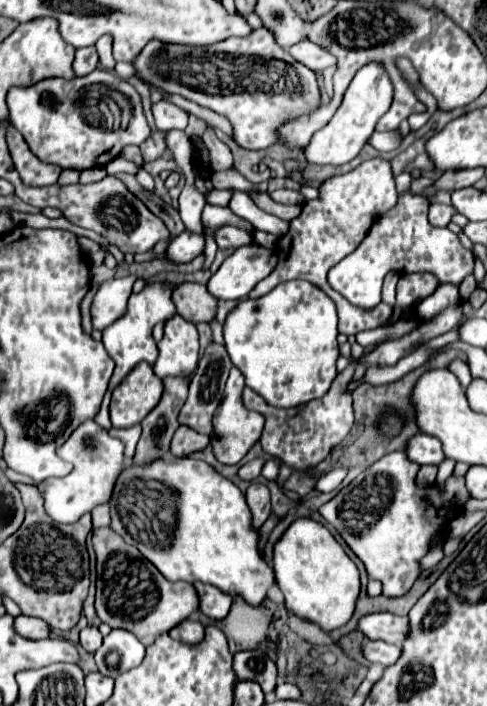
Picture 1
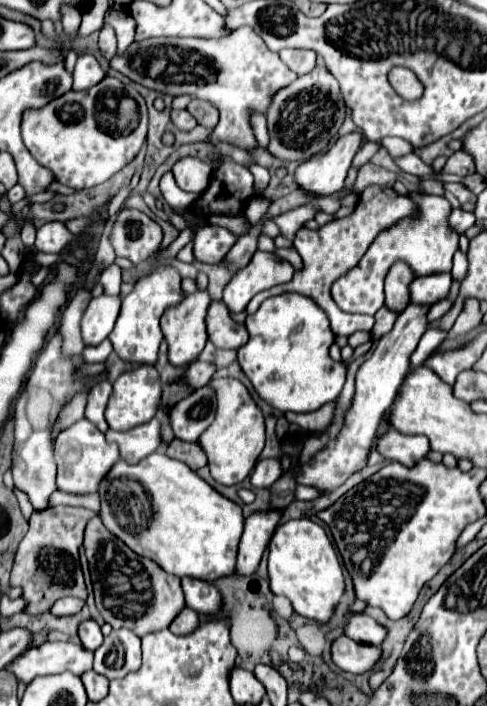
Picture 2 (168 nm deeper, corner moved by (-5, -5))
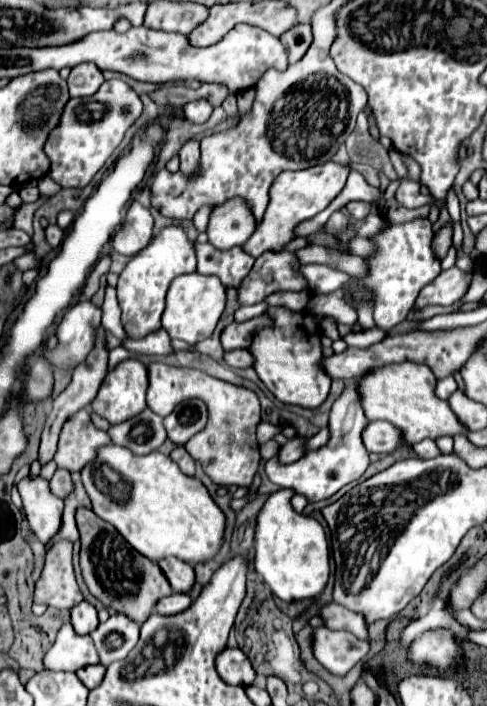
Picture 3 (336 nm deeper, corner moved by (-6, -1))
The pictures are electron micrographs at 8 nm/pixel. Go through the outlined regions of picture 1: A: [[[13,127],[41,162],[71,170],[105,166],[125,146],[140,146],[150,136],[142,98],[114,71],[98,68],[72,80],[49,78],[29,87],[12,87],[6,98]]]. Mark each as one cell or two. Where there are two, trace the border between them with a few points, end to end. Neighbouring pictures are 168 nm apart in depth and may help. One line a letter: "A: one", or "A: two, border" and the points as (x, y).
A: one

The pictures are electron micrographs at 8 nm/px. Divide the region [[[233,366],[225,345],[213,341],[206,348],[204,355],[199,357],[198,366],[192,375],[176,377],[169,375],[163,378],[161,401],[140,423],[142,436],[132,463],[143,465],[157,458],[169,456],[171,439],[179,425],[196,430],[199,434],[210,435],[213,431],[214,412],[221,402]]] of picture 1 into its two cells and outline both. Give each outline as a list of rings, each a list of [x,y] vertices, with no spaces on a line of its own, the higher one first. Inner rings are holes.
[[[215,343],[206,348],[204,355],[199,357],[196,371],[192,373],[188,388],[188,396],[181,410],[178,410],[179,425],[196,430],[199,434],[210,435],[213,431],[214,412],[221,402],[229,372],[234,366],[225,345]]]
[[[169,375],[162,379],[164,389],[161,401],[140,423],[142,436],[133,464],[148,464],[157,458],[169,456],[171,439],[179,428],[178,410],[187,399],[191,377]]]

